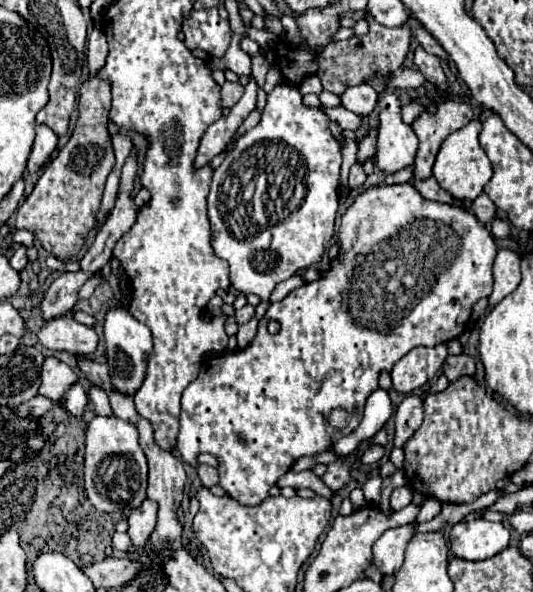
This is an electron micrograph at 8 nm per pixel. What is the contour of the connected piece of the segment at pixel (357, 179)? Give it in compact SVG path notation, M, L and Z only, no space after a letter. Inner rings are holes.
M355 163L349 172L348 187L350 189L358 188L364 184L366 178L362 165Z

